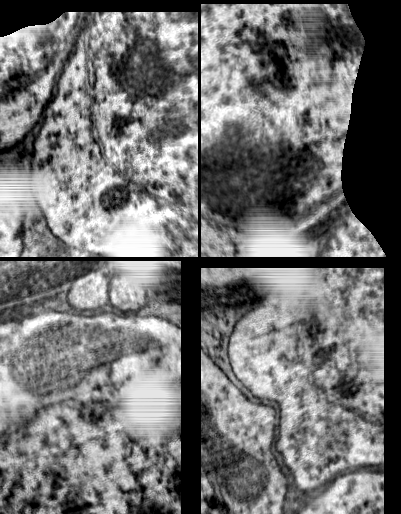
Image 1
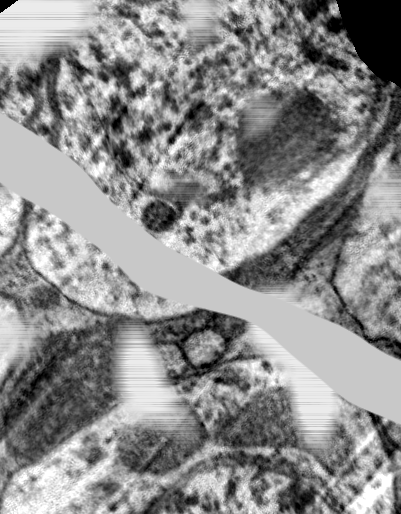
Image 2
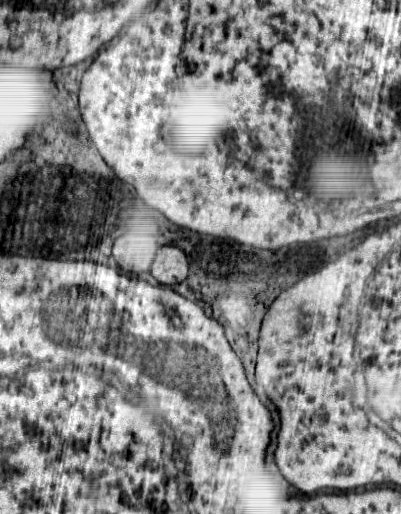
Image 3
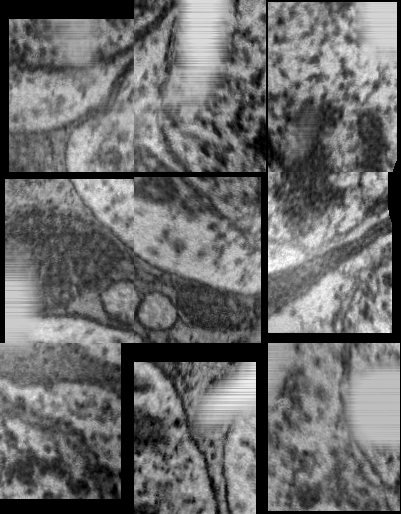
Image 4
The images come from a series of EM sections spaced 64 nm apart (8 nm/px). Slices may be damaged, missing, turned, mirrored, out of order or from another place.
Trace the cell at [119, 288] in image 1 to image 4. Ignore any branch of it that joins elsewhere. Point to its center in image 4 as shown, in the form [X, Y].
[159, 312]

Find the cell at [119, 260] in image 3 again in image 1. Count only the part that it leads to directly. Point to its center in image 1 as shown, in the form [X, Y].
[90, 291]

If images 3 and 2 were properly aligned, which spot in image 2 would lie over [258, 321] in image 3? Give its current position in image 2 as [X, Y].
[338, 296]

